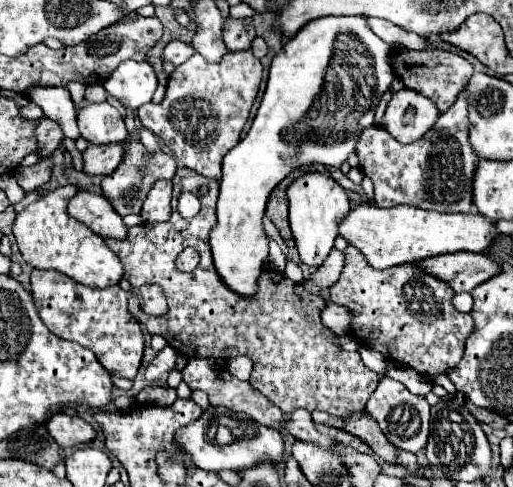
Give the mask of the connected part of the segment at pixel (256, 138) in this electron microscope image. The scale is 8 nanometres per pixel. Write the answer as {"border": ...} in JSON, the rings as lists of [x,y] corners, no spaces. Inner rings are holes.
{"border":[[[326,16],[326,18],[316,18],[316,20],[310,20],[308,24],[304,24],[304,28],[298,30],[298,34],[294,38],[290,38],[282,50],[274,56],[272,60],[272,66],[270,66],[270,78],[268,78],[268,86],[266,86],[266,92],[264,92],[264,98],[262,98],[262,104],[258,108],[258,114],[254,118],[254,124],[252,124],[252,130],[246,134],[244,140],[240,140],[240,144],[236,148],[232,148],[222,162],[222,178],[220,180],[218,204],[216,204],[216,216],[218,216],[218,222],[216,226],[210,230],[210,248],[212,248],[212,260],[214,260],[214,268],[218,272],[218,276],[222,278],[222,282],[236,294],[240,296],[254,296],[258,292],[258,278],[260,274],[264,272],[264,268],[270,264],[268,260],[268,238],[266,238],[266,232],[264,232],[264,224],[262,224],[262,218],[264,218],[264,210],[266,210],[266,200],[268,200],[268,194],[276,188],[278,182],[282,182],[294,168],[298,166],[304,166],[304,164],[324,164],[324,166],[334,166],[334,168],[340,168],[340,164],[348,158],[348,154],[354,152],[354,144],[358,140],[358,136],[362,134],[362,130],[366,126],[370,126],[374,122],[374,108],[378,106],[382,94],[390,88],[392,80],[394,80],[394,70],[392,70],[392,64],[390,64],[390,54],[392,54],[392,46],[386,44],[380,36],[376,36],[372,32],[372,28],[368,26],[366,22],[366,16]],[[330,56],[332,60],[336,60],[336,78],[332,76],[332,88],[326,86],[326,68],[330,64]]]}

